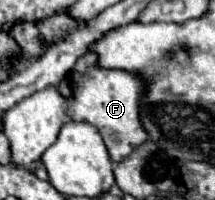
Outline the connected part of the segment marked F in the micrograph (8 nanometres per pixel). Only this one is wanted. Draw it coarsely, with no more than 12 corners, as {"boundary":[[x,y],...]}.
{"boundary":[[96,68],[68,74],[68,118],[100,132],[112,162],[148,140],[138,126],[144,82]]}

